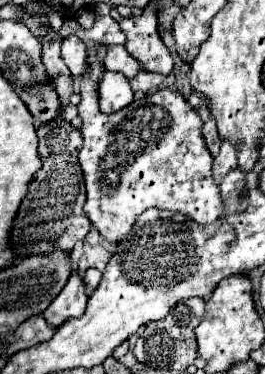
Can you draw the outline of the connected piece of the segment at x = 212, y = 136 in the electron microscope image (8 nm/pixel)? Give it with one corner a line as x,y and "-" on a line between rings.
209,117
209,119
205,121
205,125
203,125
203,135
205,135
205,143
207,143
211,155
215,157
215,155
219,153
221,135
219,135
219,131
217,131
217,127
215,127
215,119
213,119
213,117

